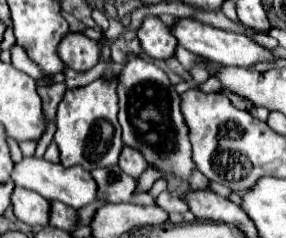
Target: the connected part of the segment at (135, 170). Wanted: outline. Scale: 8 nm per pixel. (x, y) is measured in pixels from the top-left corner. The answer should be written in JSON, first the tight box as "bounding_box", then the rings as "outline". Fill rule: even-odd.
{"bounding_box":[120,146,148,180],"outline":[[[124,146],[122,154],[120,154],[120,168],[122,168],[128,176],[132,176],[132,178],[138,180],[138,178],[144,174],[144,170],[148,168],[148,164],[146,164],[144,156],[140,156],[140,152],[136,152],[134,148]]]}

